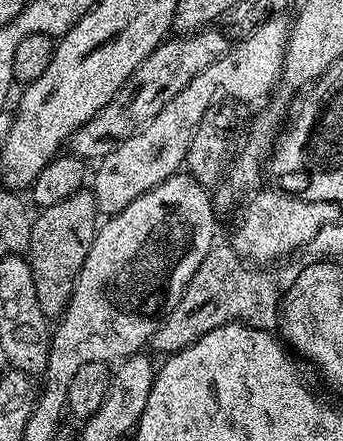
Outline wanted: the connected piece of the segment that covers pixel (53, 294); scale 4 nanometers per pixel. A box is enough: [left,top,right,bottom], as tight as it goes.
[26,188,98,320]

